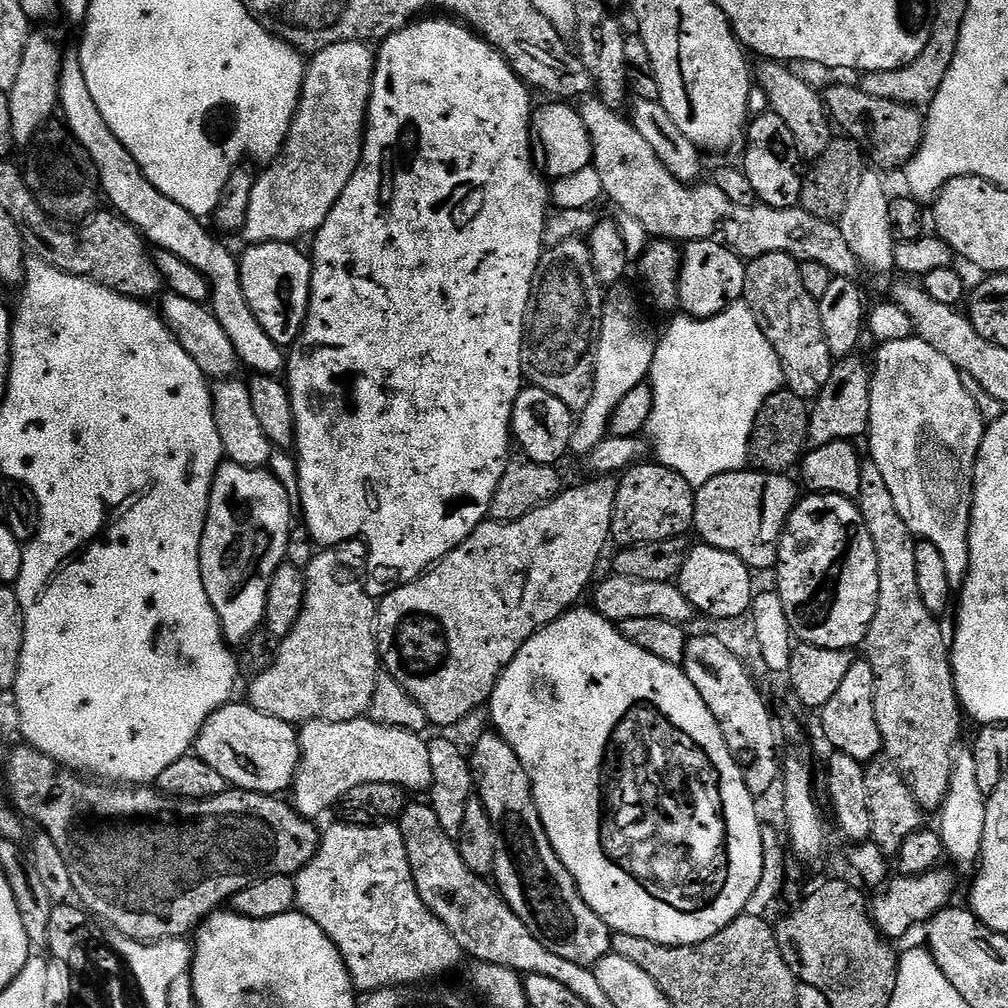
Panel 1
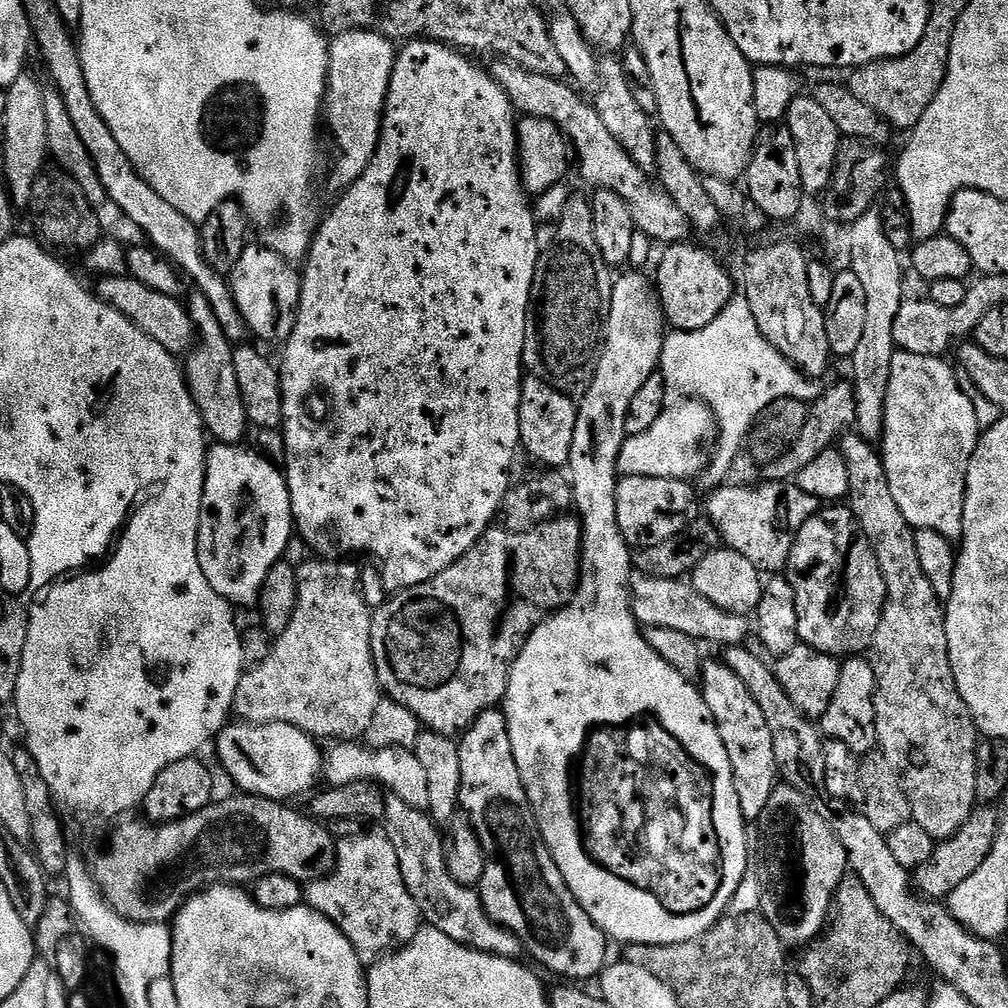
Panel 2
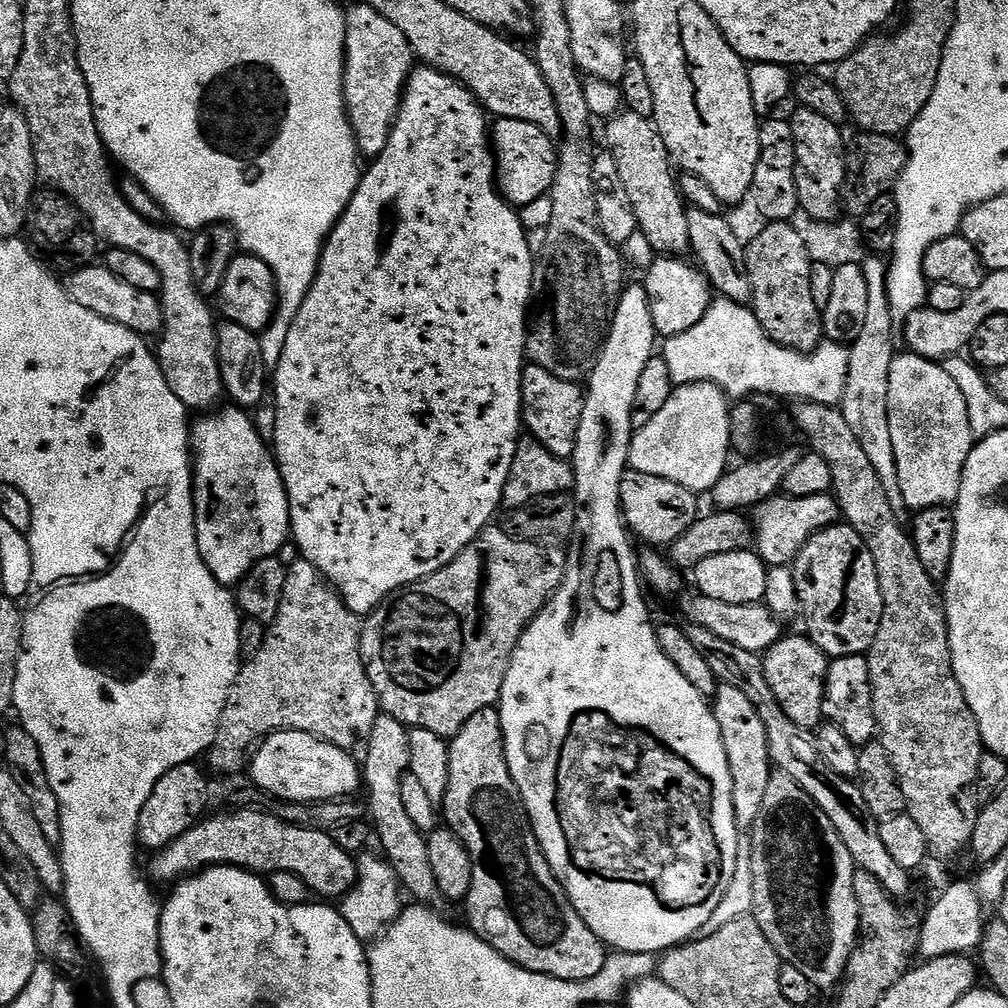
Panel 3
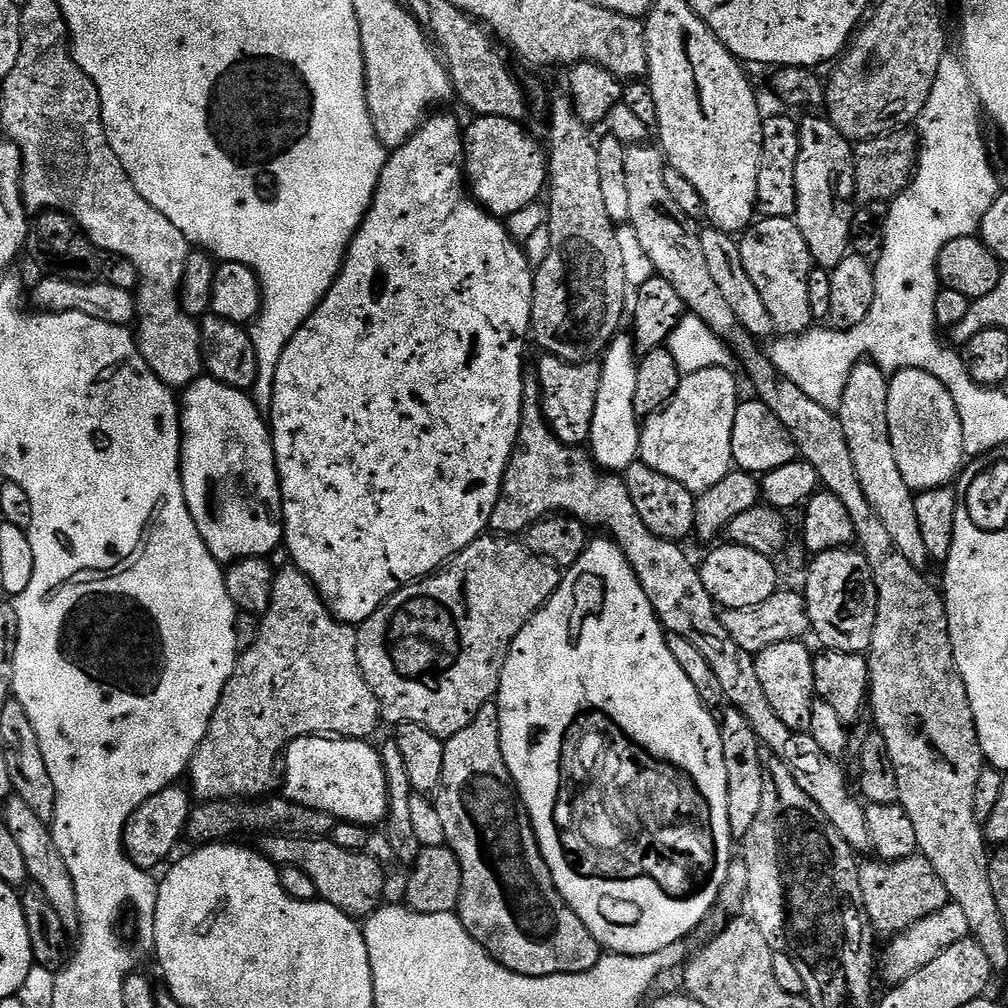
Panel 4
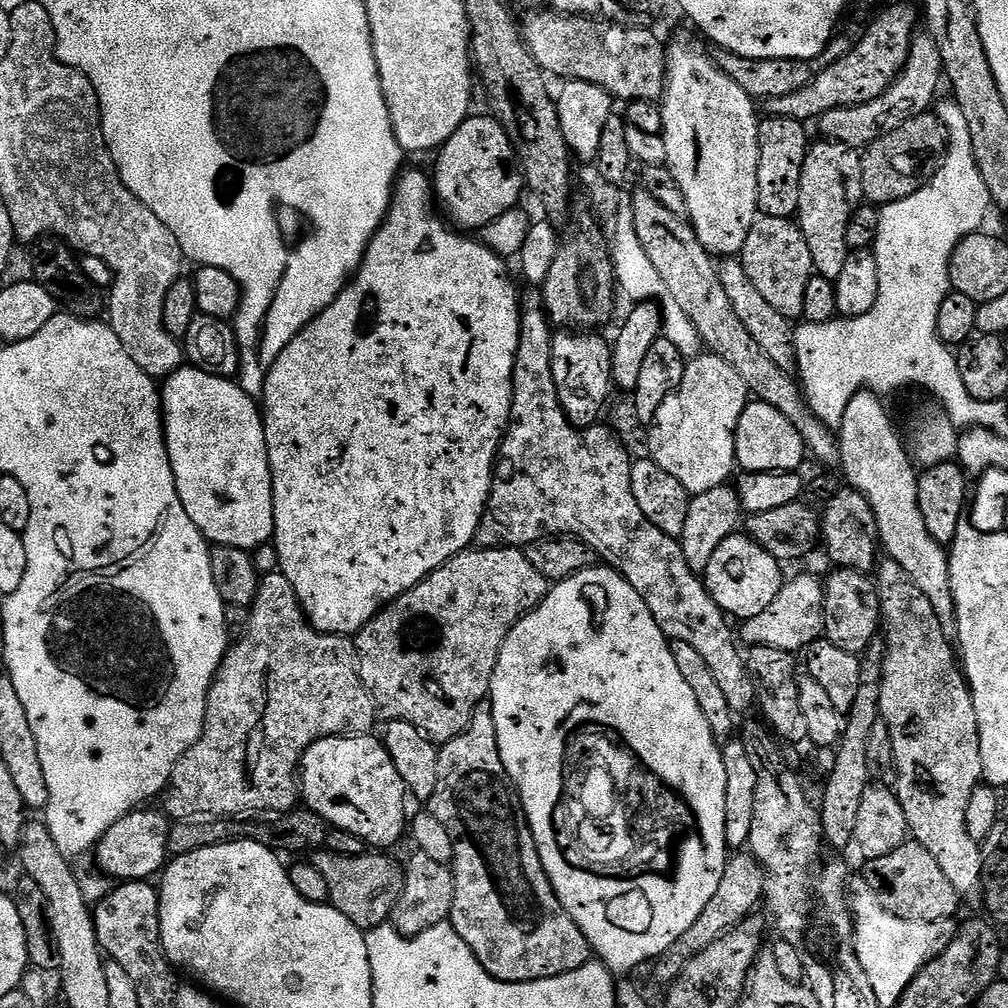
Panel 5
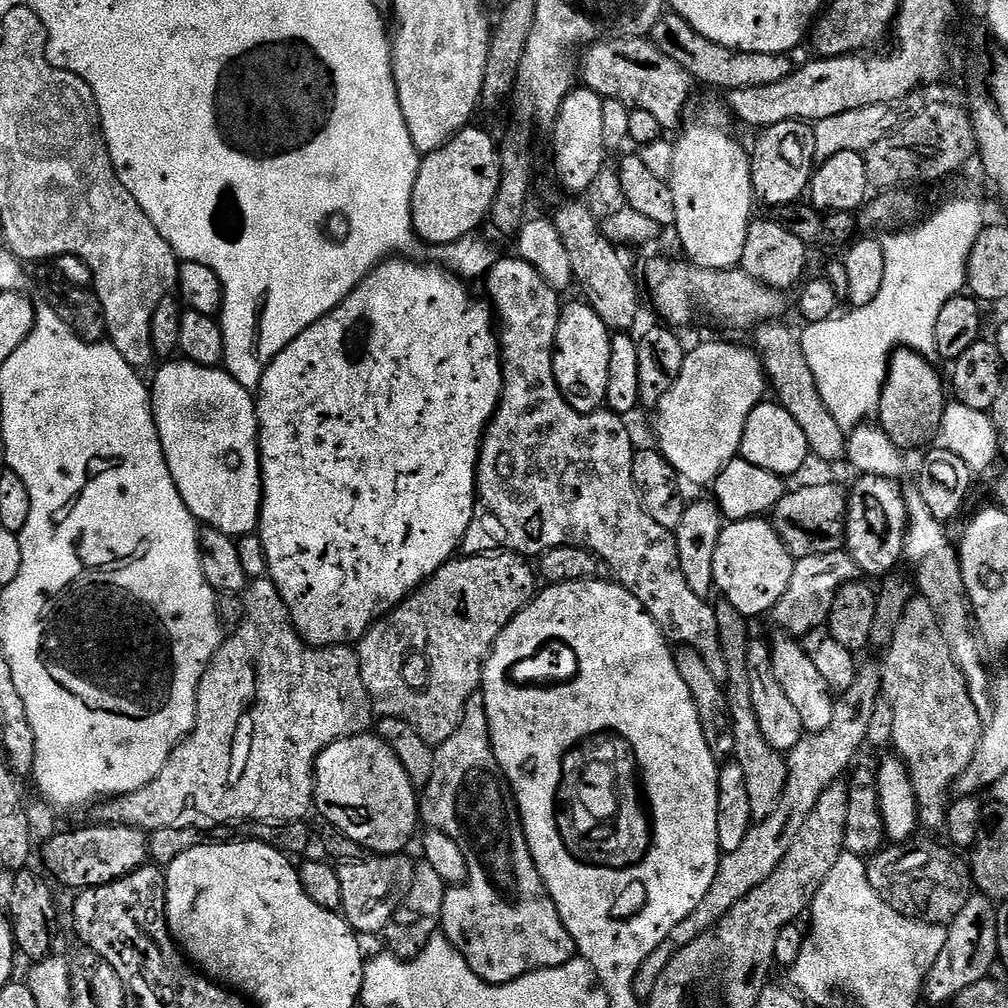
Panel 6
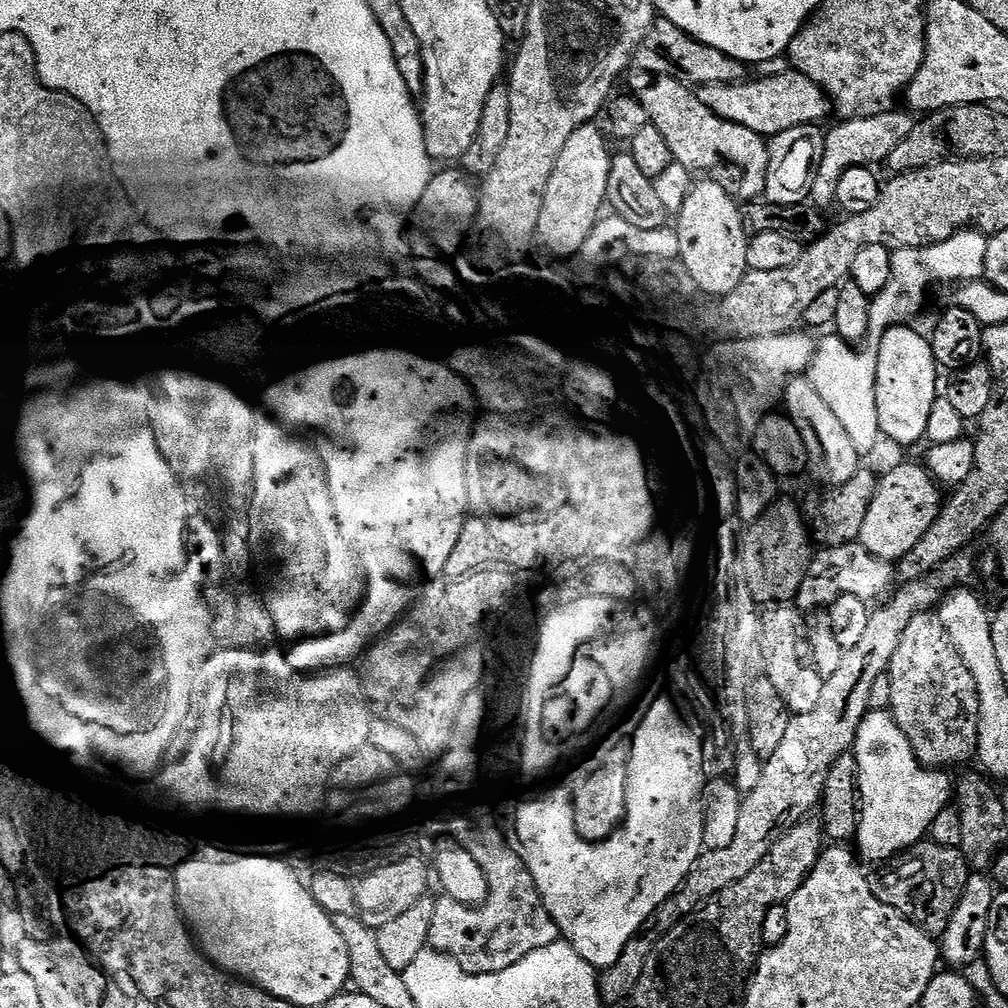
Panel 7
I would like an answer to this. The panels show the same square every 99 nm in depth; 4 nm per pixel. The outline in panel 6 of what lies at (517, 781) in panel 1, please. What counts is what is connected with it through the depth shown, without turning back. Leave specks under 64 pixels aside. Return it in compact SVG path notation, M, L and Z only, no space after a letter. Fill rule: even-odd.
M477 694L468 699L458 730L454 730L454 734L450 734L450 738L446 738L446 742L435 749L435 754L434 774L430 774L430 782L418 796L419 819L423 823L425 820L431 831L454 838L458 850L462 850L469 865L476 867L477 864L480 868L488 868L492 864L492 872L469 871L468 879L463 884L449 887L445 891L440 919L442 935L462 954L473 974L486 984L509 984L528 972L557 968L577 959L574 938L566 930L548 887L544 885L540 872L536 869L536 857L528 846L520 820L520 809L516 807L516 797L511 791L505 790L506 784L492 749L492 735L483 695ZM479 828L488 835L481 840L472 836ZM504 828L512 828L512 862L508 862L504 850L496 850L498 842L504 846L504 842L508 840Z

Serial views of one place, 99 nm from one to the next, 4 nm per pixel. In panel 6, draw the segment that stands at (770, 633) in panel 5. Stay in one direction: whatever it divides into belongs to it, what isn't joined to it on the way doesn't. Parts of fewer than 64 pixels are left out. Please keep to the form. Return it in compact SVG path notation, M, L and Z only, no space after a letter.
M844 550L796 560L794 574L790 574L790 586L786 586L786 594L782 594L782 598L772 609L771 619L776 619L781 633L793 638L803 638L810 630L827 625L828 613L832 611L832 600L836 593L843 584L853 583L857 576L856 563Z

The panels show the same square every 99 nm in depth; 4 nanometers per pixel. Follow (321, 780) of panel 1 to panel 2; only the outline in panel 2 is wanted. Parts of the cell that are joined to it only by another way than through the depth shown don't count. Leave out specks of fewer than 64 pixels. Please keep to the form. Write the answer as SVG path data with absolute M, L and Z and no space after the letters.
M340 742L335 746L327 749L326 759L322 764L322 776L327 783L333 788L338 786L346 786L355 780L375 780L377 784L383 786L385 789L390 790L391 795L402 798L402 802L406 802L412 808L428 809L430 806L430 786L427 785L426 770L422 768L422 762L416 757L415 751L409 750L404 746L393 746L390 748L381 748L379 750L371 747L364 746L360 752L361 745L356 742Z

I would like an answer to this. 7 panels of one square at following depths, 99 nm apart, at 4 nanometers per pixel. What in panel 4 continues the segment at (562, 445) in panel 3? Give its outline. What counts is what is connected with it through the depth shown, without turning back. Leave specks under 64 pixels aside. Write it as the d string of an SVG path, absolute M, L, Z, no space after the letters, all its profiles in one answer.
M545 355L543 359L538 383L542 389L544 419L548 421L556 439L561 443L569 446L583 445L592 429L601 365L596 362L568 364L557 356L549 355Z

